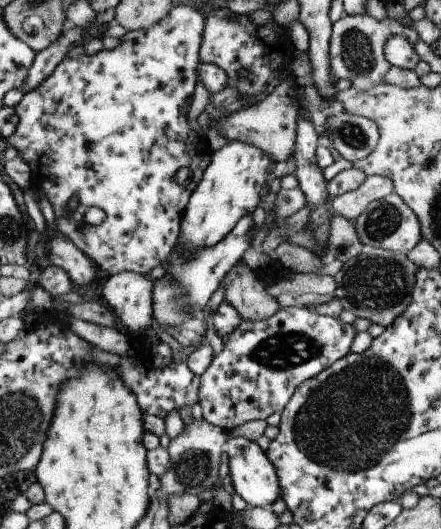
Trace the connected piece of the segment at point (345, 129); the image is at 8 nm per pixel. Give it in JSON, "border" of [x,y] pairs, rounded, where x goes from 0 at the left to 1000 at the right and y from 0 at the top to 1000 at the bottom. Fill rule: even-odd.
{"border":[[[785,208],[769,219],[744,221],[735,242],[744,242],[753,276],[798,308],[834,299],[857,280],[864,259],[862,242],[844,225]]]}

